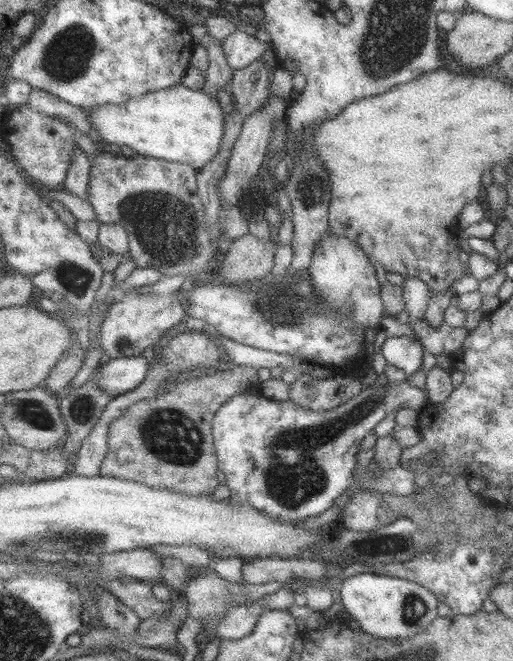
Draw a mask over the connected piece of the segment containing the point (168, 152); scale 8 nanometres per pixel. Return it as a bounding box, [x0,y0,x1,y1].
[87,83,225,170]

